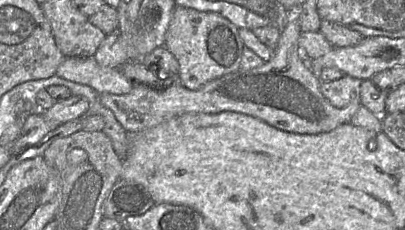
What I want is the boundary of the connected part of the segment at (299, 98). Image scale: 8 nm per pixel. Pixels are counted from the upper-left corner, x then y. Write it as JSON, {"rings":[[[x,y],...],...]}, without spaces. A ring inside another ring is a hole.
{"rings":[[[290,18],[280,30],[277,47],[269,61],[253,69],[238,69],[225,74],[205,83],[197,90],[190,90],[177,80],[162,88],[134,85],[129,93],[123,95],[100,93],[99,101],[113,112],[129,134],[187,113],[215,114],[224,111],[256,117],[286,132],[298,134],[330,132],[340,125],[349,123],[360,108],[359,83],[346,107],[332,106],[321,93],[318,74],[308,66],[308,61],[300,51],[298,43],[300,34],[297,18]]]}

